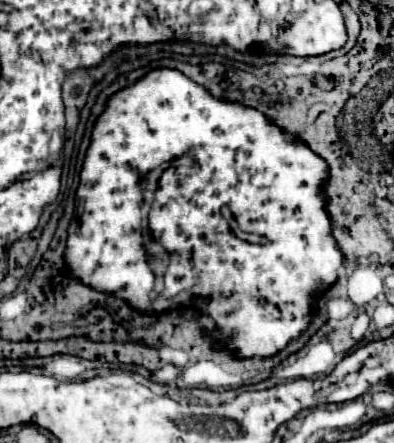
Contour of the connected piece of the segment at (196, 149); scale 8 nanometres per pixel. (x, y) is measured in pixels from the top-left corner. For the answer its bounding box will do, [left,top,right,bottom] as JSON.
[64,71,342,357]

